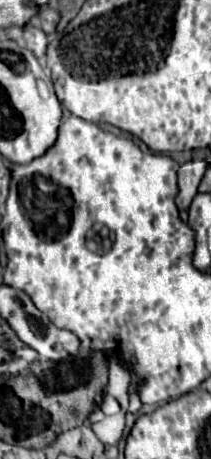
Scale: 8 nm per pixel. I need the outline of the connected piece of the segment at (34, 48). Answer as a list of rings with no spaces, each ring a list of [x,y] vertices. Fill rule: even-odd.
[[[27,24],[23,28],[23,34],[25,34],[25,40],[27,40],[27,48],[31,48],[31,52],[37,58],[45,58],[45,54],[47,54],[47,36],[45,36],[45,32],[35,24]]]

